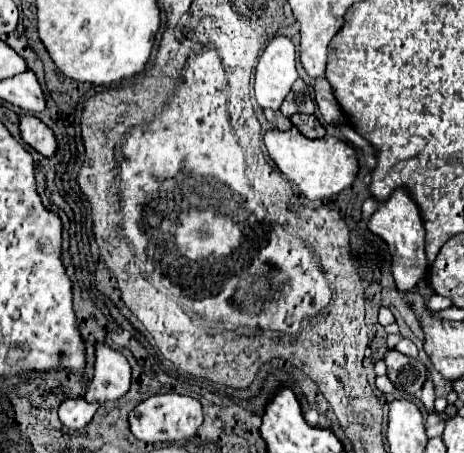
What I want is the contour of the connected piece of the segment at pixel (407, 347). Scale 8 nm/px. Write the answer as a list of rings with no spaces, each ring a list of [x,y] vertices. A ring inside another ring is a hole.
[[[402,338],[402,340],[398,342],[396,350],[402,352],[402,354],[406,354],[406,356],[410,356],[410,358],[418,358],[418,348],[416,348],[416,344],[414,344],[412,340],[408,340],[408,338]]]

